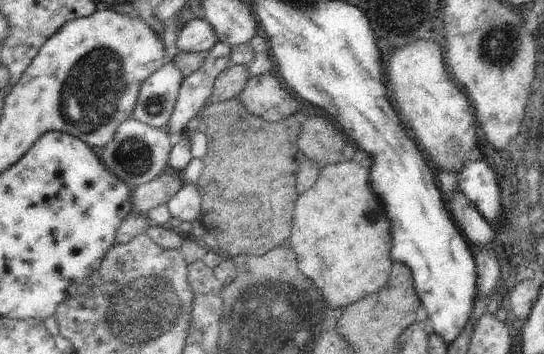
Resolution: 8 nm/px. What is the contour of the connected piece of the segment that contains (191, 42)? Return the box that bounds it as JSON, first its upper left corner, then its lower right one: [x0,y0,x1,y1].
[176,17,218,52]

